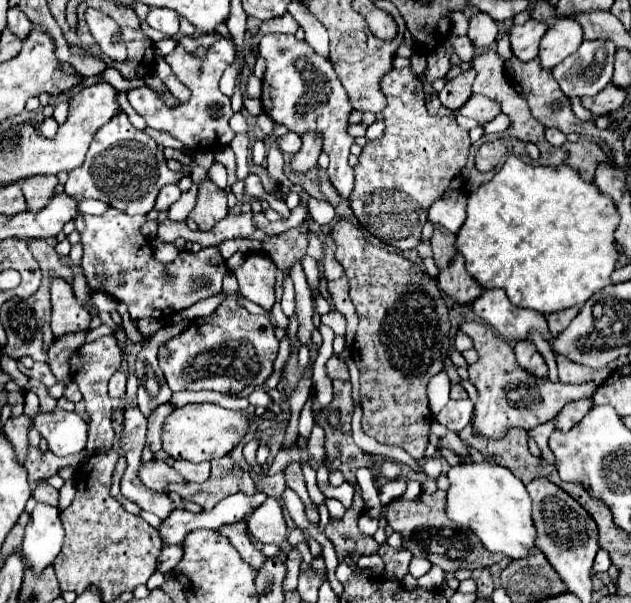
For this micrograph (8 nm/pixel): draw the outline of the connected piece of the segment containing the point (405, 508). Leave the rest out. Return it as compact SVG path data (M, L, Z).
M437 491L433 495L421 493L415 501L397 499L387 507L387 521L395 531L403 533L405 549L409 549L417 557L427 557L433 565L439 565L443 571L491 567L493 563L499 563L503 559L499 553L489 553L479 541L479 537L475 537L475 533L451 523L451 519L445 513L445 503L445 491Z

